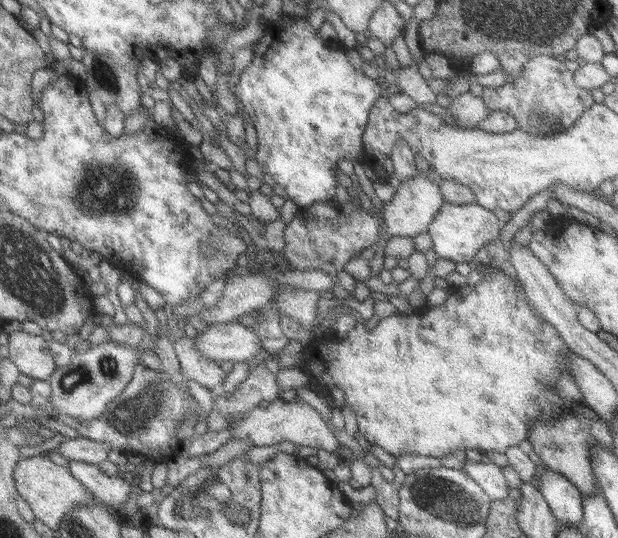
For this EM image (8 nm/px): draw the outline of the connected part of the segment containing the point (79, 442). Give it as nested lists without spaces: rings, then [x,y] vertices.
[[[84,437],[66,439],[56,451],[69,461],[100,465],[108,459],[111,446],[100,444]]]

